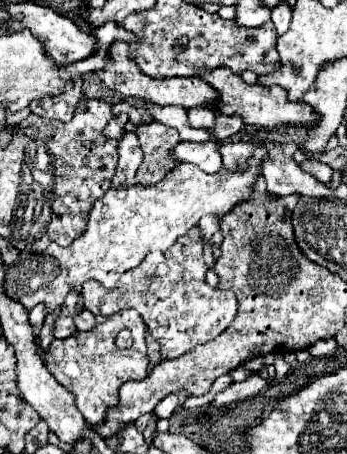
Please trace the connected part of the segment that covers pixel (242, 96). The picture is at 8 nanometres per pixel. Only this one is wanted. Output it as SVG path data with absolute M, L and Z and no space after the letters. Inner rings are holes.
M214 69L214 73L204 73L202 79L218 91L218 109L224 115L240 115L244 125L256 125L258 129L278 129L278 127L310 127L318 121L314 109L306 103L294 103L288 99L286 89L282 87L264 87L264 85L246 85L240 75L230 73L230 69Z

